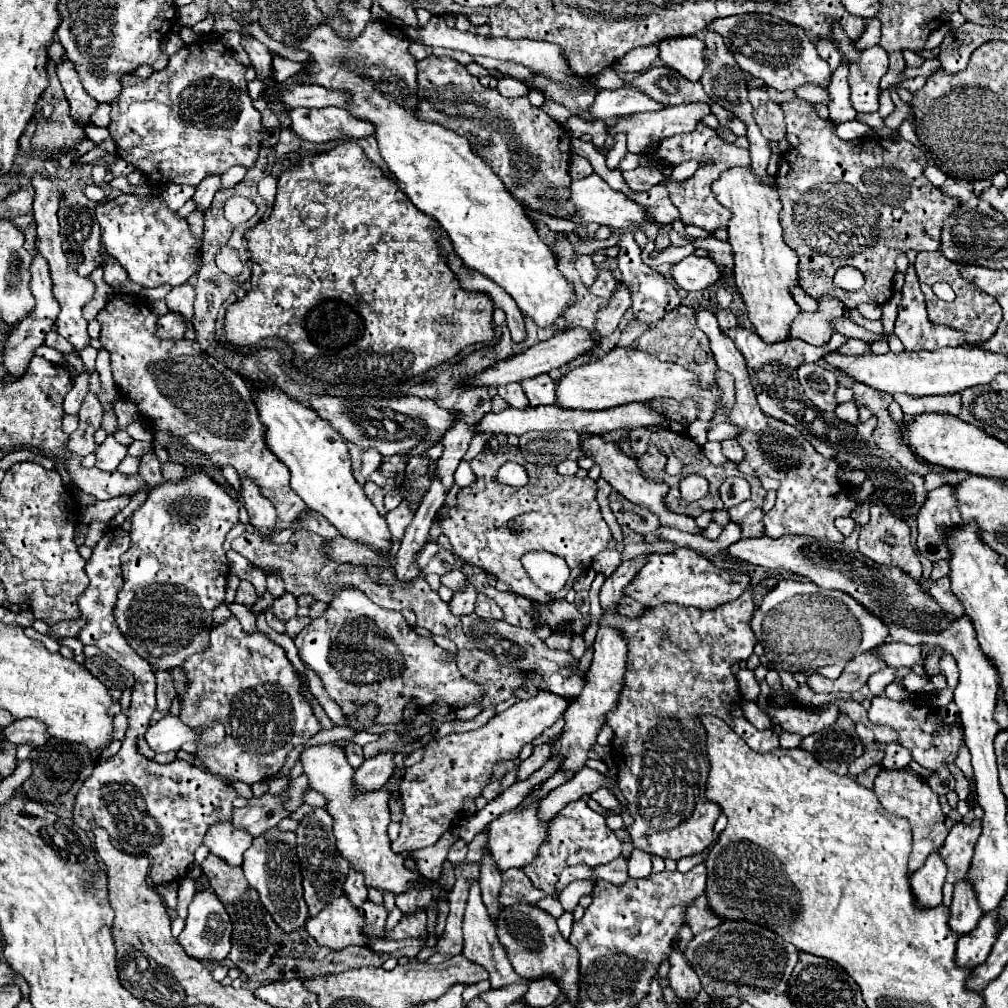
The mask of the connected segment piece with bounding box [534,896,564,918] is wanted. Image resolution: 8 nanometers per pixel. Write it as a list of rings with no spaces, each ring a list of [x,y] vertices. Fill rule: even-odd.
[[[552,896],[538,900],[534,906],[536,906],[536,908],[540,908],[540,910],[546,910],[546,912],[548,912],[550,916],[554,916],[554,918],[560,918],[560,916],[564,914],[562,904],[560,904],[556,898],[552,898]]]

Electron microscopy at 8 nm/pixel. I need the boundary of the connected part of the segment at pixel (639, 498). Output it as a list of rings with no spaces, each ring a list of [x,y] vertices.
[[[590,436],[590,438],[582,440],[582,450],[584,450],[584,456],[592,458],[594,464],[600,466],[602,478],[604,478],[616,492],[620,492],[626,500],[630,500],[630,502],[634,502],[634,504],[638,504],[638,506],[644,506],[644,508],[648,508],[650,512],[654,512],[654,514],[660,518],[660,526],[678,528],[678,530],[690,532],[690,534],[698,534],[698,532],[700,532],[700,528],[696,526],[694,518],[668,512],[668,508],[664,506],[664,496],[666,496],[666,492],[668,492],[668,484],[642,478],[640,468],[638,468],[638,464],[636,464],[636,458],[626,456],[626,454],[618,448],[618,444],[614,444],[614,442],[604,442],[602,436]]]

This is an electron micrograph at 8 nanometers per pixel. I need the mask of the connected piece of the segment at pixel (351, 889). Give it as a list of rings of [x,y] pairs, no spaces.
[[[350,870],[348,880],[346,880],[346,884],[344,884],[344,892],[346,892],[348,900],[350,900],[356,908],[360,908],[360,906],[364,904],[364,900],[368,898],[368,890],[366,890],[366,886],[364,886],[364,880],[362,880],[362,874],[360,874],[360,872]]]

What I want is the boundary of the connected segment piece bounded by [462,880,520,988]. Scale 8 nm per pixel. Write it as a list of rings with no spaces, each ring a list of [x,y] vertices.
[[[478,880],[470,882],[468,908],[465,910],[462,930],[464,938],[464,950],[462,950],[462,954],[468,960],[472,960],[472,962],[482,964],[490,972],[490,984],[492,984],[492,988],[504,988],[506,984],[518,984],[520,976],[514,972],[510,960],[506,958],[506,952],[504,952],[502,944],[496,938],[496,924],[490,920],[487,908],[482,901]]]

